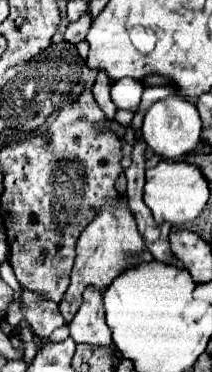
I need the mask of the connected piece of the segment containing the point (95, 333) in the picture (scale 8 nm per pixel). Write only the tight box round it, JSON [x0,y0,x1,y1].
[69,290,111,348]

